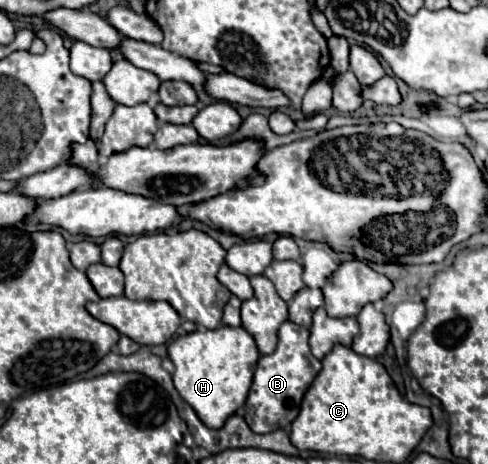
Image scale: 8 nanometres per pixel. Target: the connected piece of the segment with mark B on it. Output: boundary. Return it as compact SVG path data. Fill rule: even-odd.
M286 320L278 330L278 348L268 356L260 356L254 372L254 382L244 406L244 418L250 430L258 434L268 434L272 430L290 426L300 412L300 400L304 392L308 390L320 368L320 360L314 358L308 348L308 328Z

